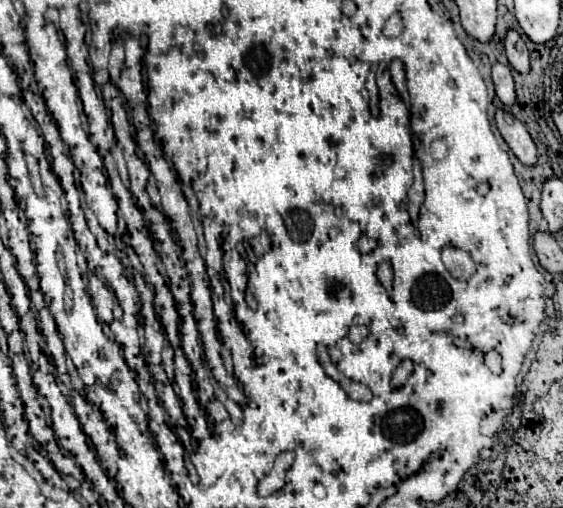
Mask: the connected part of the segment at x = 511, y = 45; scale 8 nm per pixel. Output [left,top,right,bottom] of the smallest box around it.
[504,29,530,73]

